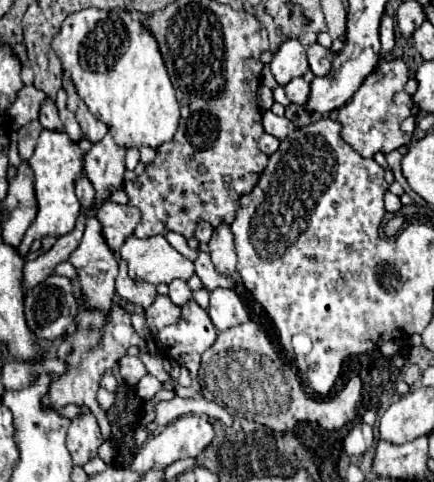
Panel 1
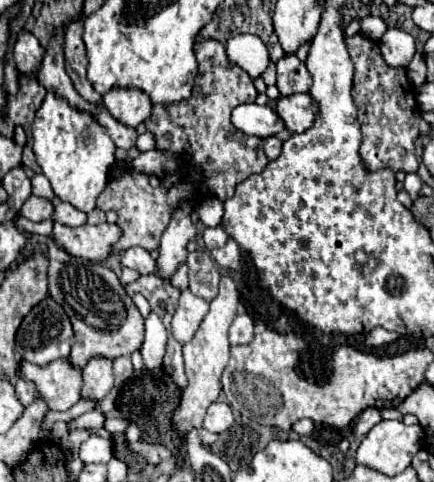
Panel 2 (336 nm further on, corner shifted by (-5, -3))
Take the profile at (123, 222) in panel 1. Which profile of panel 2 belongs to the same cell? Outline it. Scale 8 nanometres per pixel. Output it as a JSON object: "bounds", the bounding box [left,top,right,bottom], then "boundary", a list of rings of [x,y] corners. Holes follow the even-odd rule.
{"bounds":[54,223,122,261],"boundary":[[[54,223],[54,241],[66,253],[90,261],[104,261],[110,257],[116,241],[120,239],[122,229],[116,223],[102,225],[82,225],[82,227],[64,227]]]}

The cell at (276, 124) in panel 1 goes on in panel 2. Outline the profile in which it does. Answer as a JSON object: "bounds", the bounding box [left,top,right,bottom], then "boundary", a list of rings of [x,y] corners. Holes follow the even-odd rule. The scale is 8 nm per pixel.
{"bounds":[232,103,284,139],"boundary":[[[256,103],[238,105],[232,111],[232,123],[244,135],[254,135],[260,139],[266,139],[284,131],[284,121],[280,121],[280,115],[272,107],[268,105],[262,107]]]}

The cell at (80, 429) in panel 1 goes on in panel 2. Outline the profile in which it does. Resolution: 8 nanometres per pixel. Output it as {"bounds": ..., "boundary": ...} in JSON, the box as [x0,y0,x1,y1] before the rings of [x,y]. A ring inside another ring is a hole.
{"bounds":[82,359,114,399],"boundary":[[[90,359],[82,369],[82,399],[104,399],[104,395],[114,387],[112,361],[110,359]]]}

